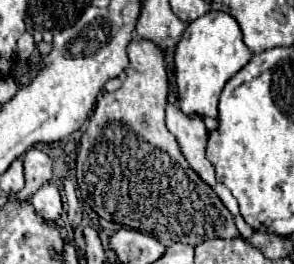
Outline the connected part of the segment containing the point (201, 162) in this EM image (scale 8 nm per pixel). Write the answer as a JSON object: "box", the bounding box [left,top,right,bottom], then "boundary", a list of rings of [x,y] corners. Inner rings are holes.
{"box":[167,69,215,187],"boundary":[[[175,69],[171,71],[169,81],[169,101],[167,101],[167,129],[175,135],[187,163],[199,177],[215,187],[215,169],[205,157],[205,143],[207,143],[207,129],[199,115],[187,115],[177,105],[177,85],[175,85]]]}

